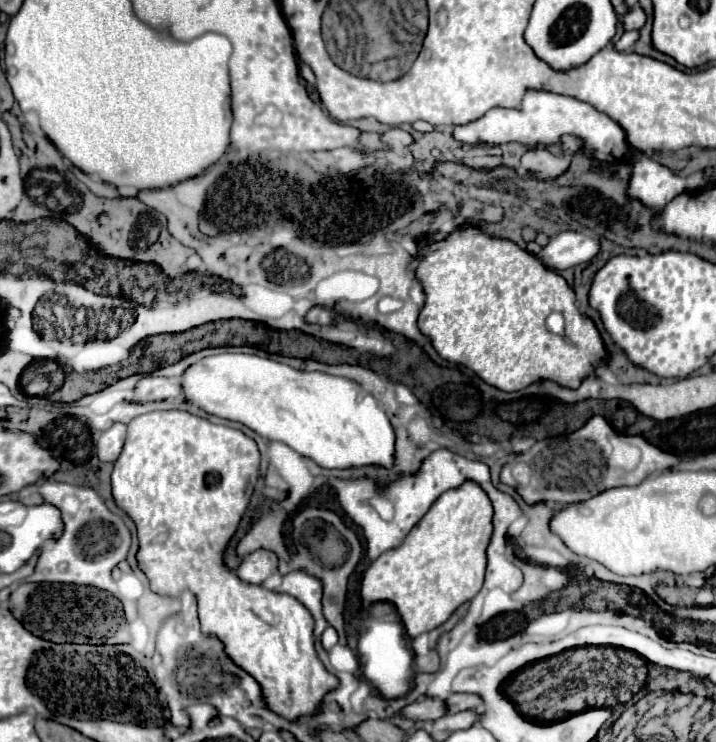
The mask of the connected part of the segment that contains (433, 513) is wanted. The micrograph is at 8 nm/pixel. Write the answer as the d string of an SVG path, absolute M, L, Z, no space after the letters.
M465 482L439 496L427 516L407 534L407 540L383 552L367 568L361 580L361 606L391 602L409 638L417 638L447 622L451 614L483 586L487 564L485 548L493 532L491 516L493 508L487 494L473 482Z

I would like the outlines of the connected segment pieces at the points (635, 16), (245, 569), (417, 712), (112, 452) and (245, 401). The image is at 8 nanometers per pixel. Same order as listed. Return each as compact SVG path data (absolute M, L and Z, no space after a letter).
M639 6L631 8L625 16L623 16L623 28L625 30L639 30L645 24L645 14Z
M255 550L249 556L245 556L237 574L249 584L263 584L277 570L277 566L279 566L279 560L275 552Z
M423 698L401 710L401 716L411 720L437 720L447 714L447 704L441 698Z
M113 424L109 430L105 430L97 442L97 454L101 462L115 462L121 454L123 442L125 442L125 424Z
M219 354L203 358L201 362L185 370L183 392L191 404L197 404L205 412L231 422L241 422L267 440L277 440L291 446L295 452L305 458L311 458L323 468L345 470L361 466L381 466L389 470L393 466L393 426L379 402L371 394L365 394L363 388L353 380L323 372L295 370L287 364L251 354Z

